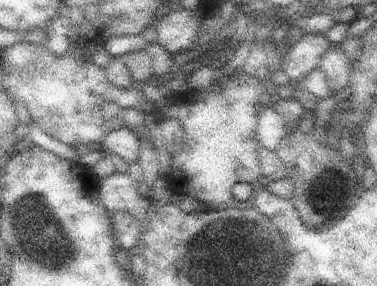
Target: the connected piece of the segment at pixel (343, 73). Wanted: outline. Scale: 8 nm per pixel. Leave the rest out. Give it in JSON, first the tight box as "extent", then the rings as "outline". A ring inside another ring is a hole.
{"extent":[320,43,352,93],"outline":[[[332,43],[326,55],[320,59],[320,69],[324,69],[328,79],[328,89],[332,93],[338,93],[340,89],[346,89],[350,85],[350,69],[352,63],[348,61],[342,45]]]}

